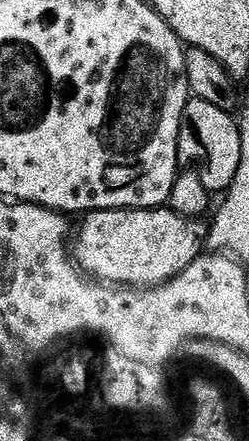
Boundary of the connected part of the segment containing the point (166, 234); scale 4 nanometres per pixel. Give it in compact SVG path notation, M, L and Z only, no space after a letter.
M170 208L153 210L96 210L82 219L83 227L78 227L73 238L73 261L84 274L104 284L114 284L120 288L154 288L173 280L193 260L204 253L209 238L206 221L183 218Z

